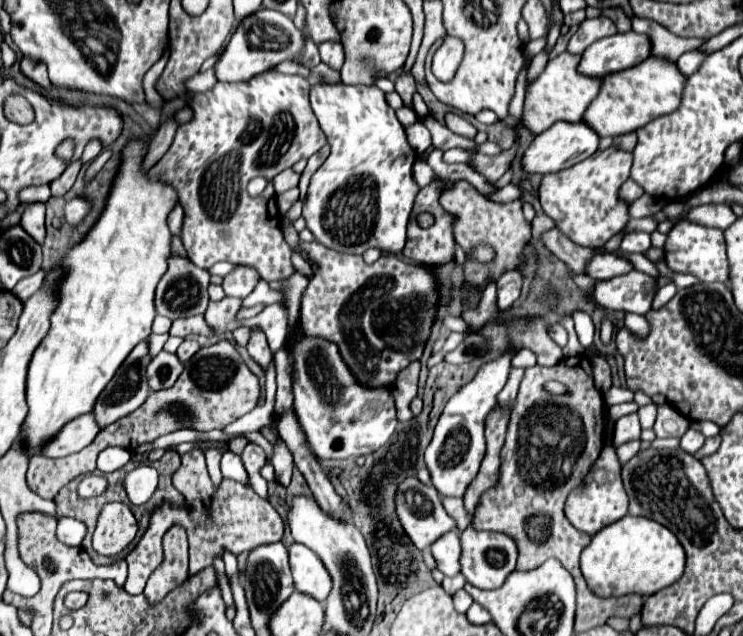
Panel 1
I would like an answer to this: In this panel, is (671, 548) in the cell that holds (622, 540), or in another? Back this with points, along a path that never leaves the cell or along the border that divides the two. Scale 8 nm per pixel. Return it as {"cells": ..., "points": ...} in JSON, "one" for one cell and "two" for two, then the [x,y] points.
{"cells":"one","points":[[661,552]]}

